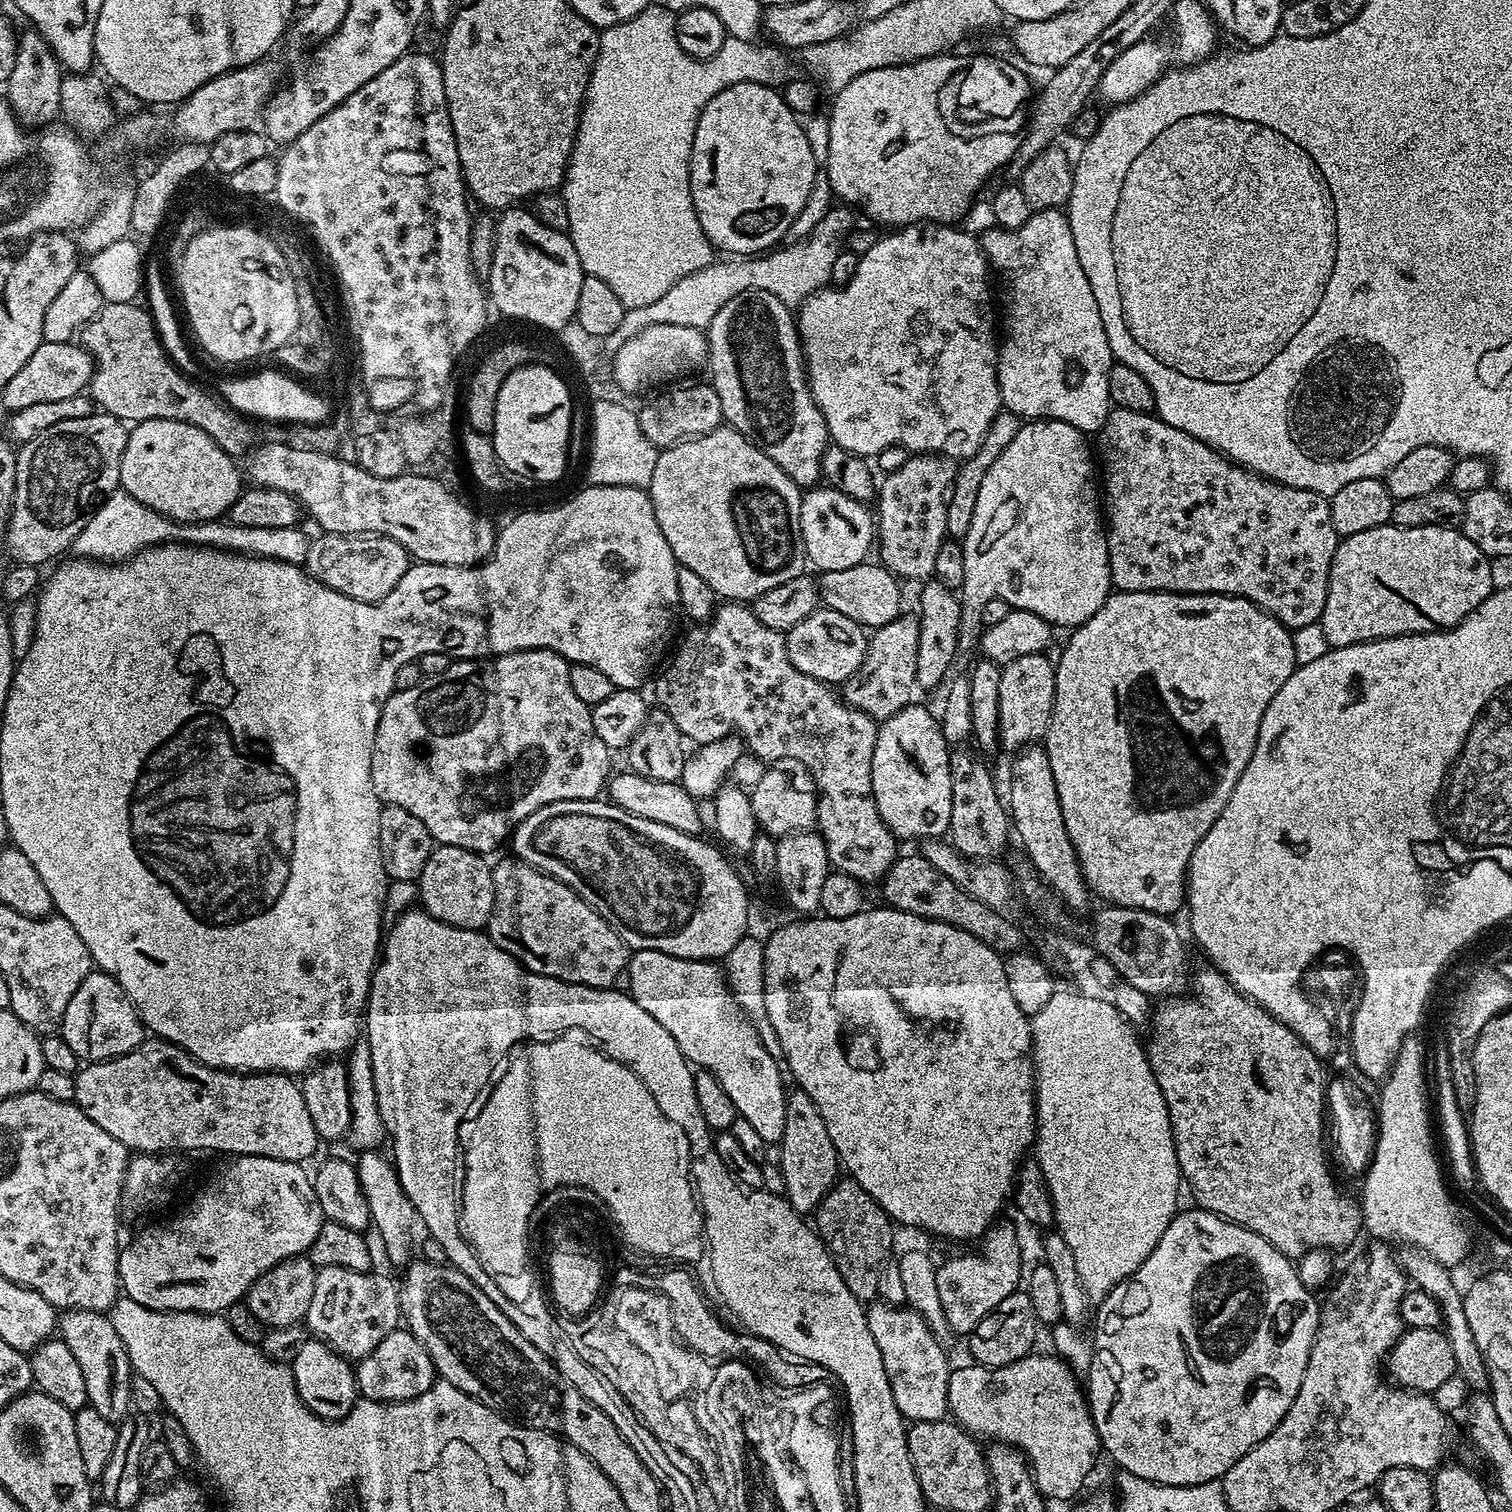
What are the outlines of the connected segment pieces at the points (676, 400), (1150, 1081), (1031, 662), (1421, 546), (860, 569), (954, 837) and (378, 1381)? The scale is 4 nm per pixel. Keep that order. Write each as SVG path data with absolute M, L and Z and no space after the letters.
M692 382L665 387L655 393L657 396L653 400L646 401L641 408L638 408L641 432L657 450L673 448L684 440L693 440L699 436L705 436L713 432L714 429L721 427L724 420L722 402L718 402L718 394L712 388L711 383L688 383Z
M1053 991L1050 1002L1038 1010L1038 1014L1030 1017L1032 1021L1032 1070L1036 1074L1036 1139L1034 1141L1034 1159L1042 1170L1042 1178L1046 1178L1046 1186L1050 1190L1050 1198L1056 1215L1054 1224L1066 1246L1070 1246L1070 1254L1074 1254L1074 1266L1078 1269L1078 1278L1082 1278L1082 1286L1086 1290L1089 1301L1105 1300L1114 1290L1118 1282L1132 1276L1146 1258L1150 1258L1150 1250L1158 1246L1158 1238L1166 1234L1166 1226L1175 1218L1182 1192L1182 1177L1176 1143L1172 1141L1172 1123L1166 1106L1166 1098L1162 1098L1162 1090L1152 1073L1145 1045L1136 1037L1137 1029L1132 1026L1120 1012L1107 1002L1095 998L1086 998L1075 991Z
M1045 653L1026 654L1026 658L1014 658L1014 662L1000 669L1002 682L998 685L998 740L1011 750L1019 750L1027 745L1043 741L1048 735L1052 707L1056 697L1056 666Z
M1386 523L1362 534L1350 534L1337 543L1330 566L1326 606L1318 623L1326 633L1329 648L1365 644L1367 640L1385 640L1391 636L1413 636L1419 632L1438 632L1452 628L1494 591L1491 559L1460 528L1418 526L1400 528Z
M876 562L850 566L850 570L820 572L818 587L823 607L838 610L838 614L846 614L846 618L850 618L865 630L875 630L886 626L902 612L900 608L901 581L887 568Z
M964 750L953 751L950 755L950 770L952 771L952 797L950 798L950 826L947 835L953 848L962 856L977 862L988 862L1000 852L1000 847L1010 840L1010 816L1006 811L1005 801L996 793L996 784L988 773L988 768L979 760L979 755L971 756Z
M407 1330L386 1334L386 1338L382 1338L376 1349L359 1361L355 1369L359 1395L365 1400L387 1404L418 1398L418 1394L426 1394L426 1390L430 1390L430 1386L438 1379L426 1346L422 1346L422 1342L418 1342L418 1338Z

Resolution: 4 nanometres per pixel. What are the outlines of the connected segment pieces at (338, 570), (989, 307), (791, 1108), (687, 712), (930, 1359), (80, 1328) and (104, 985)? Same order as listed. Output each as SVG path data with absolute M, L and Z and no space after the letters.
M333 532L320 534L308 546L306 571L318 582L330 586L330 590L338 590L338 594L346 594L346 598L354 598L358 602L376 604L406 574L410 567L408 551L398 542L385 536L339 536Z
M921 222L919 224L910 224L901 227L899 230L893 231L892 236L881 235L877 239L874 246L870 246L870 250L866 250L859 257L857 262L857 272L845 284L839 286L829 286L821 288L809 298L805 304L801 304L798 309L798 315L795 317L796 330L800 334L800 348L804 351L804 367L808 373L808 389L812 391L814 402L818 406L818 410L822 412L822 418L826 420L828 427L828 435L831 443L842 446L842 450L852 452L856 456L863 456L865 458L875 458L879 456L882 450L887 448L904 448L910 454L939 454L951 458L956 462L963 462L969 460L976 451L978 446L982 446L982 438L986 438L986 430L994 422L996 415L1001 412L1002 405L1000 402L1000 369L998 367L998 354L1000 349L998 347L998 308L992 305L992 284L988 281L988 272L990 273L990 265L988 258L984 254L983 248L980 247L980 241L974 235L971 236L968 232L959 232L959 227L949 226L944 222Z
M799 1090L787 1093L786 1126L778 1145L780 1151L780 1176L784 1179L783 1195L791 1202L793 1210L801 1214L815 1213L828 1192L838 1179L838 1161L834 1142L826 1134L826 1122L818 1114L818 1106L810 1099L810 1094Z
M724 602L713 611L707 621L701 623L684 641L680 644L680 649L676 652L676 657L672 661L667 661L668 669L664 673L661 671L655 677L656 680L656 701L655 703L666 714L670 714L670 718L674 718L674 726L678 726L680 735L685 741L691 742L693 745L715 744L721 740L723 736L728 736L735 730L738 735L744 739L744 744L757 756L760 760L768 760L764 762L780 762L783 756L789 756L792 760L797 760L797 765L803 766L812 776L815 791L818 793L816 801L816 822L815 827L818 829L818 835L823 838L824 845L828 851L829 865L837 872L845 872L853 876L855 880L860 881L861 885L869 886L875 882L883 881L884 876L890 870L890 866L896 860L898 855L897 837L892 835L892 831L886 827L884 820L878 814L878 806L872 797L872 754L874 752L874 742L876 741L877 721L867 716L862 710L851 708L849 704L844 703L839 695L836 696L831 687L822 680L815 680L806 674L802 674L802 670L798 670L788 657L788 645L786 636L783 632L775 632L770 626L762 626L762 622L758 622L756 615L751 612L740 602Z
M876 1303L867 1305L868 1325L870 1334L874 1334L874 1342L878 1342L878 1351L882 1353L882 1366L886 1366L886 1378L890 1378L894 1406L898 1406L908 1422L945 1419L949 1415L948 1383L952 1368L940 1345L941 1337L932 1332L931 1326L915 1309Z
M81 1308L61 1311L58 1316L58 1336L66 1342L66 1346L70 1346L78 1366L82 1366L82 1378L86 1381L90 1407L98 1410L102 1418L119 1425L120 1421L129 1415L134 1404L132 1398L134 1373L126 1346L122 1338L118 1338L118 1330L114 1330L111 1315Z
M93 970L82 986L74 990L74 998L70 998L70 1006L66 1006L58 1032L80 1062L113 1060L122 1054L130 1054L130 1050L143 1044L146 1039L144 1021L126 990L122 990L110 973L99 970Z

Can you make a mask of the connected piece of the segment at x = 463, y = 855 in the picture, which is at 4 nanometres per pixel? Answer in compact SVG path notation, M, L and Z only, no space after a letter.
M442 844L433 847L430 858L426 858L426 866L418 881L418 900L423 911L430 913L434 918L438 918L438 922L446 922L455 928L483 929L487 925L494 906L493 865L487 864L484 860L487 859L481 853L462 850L458 846Z

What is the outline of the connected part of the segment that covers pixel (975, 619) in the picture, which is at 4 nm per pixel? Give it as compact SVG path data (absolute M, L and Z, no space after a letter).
M1061 420L1024 422L1021 423L1018 434L1014 434L1014 442L1010 442L1010 446L1006 446L1006 450L1002 450L1002 454L998 454L994 466L990 466L990 470L984 472L982 487L978 490L978 506L974 506L974 519L970 521L970 530L962 537L966 578L960 596L960 633L956 647L957 653L964 654L964 652L972 651L975 653L977 651L982 635L980 611L982 606L986 606L986 602L991 600L1030 602L1032 612L1038 614L1038 618L1042 618L1057 629L1068 628L1067 630L1079 628L1087 620L1094 618L1094 614L1098 614L1098 610L1102 610L1106 598L1113 591L1110 558L1108 557L1108 533L1106 520L1102 515L1102 496L1098 491L1098 468L1094 463L1094 452L1093 449L1092 452L1088 449L1088 444L1084 440L1087 440L1085 433Z

